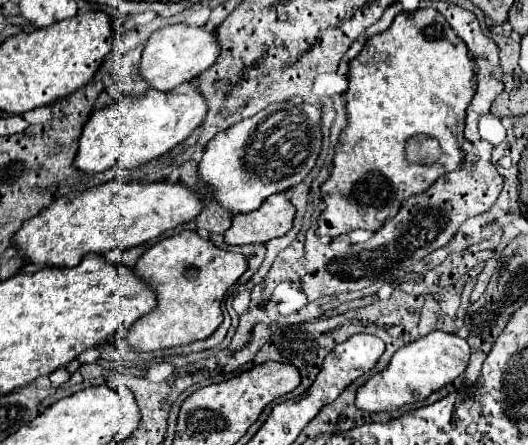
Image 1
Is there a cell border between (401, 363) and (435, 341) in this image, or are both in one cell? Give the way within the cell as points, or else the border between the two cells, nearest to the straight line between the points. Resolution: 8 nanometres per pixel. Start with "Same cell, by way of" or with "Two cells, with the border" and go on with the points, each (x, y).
Same cell, by way of (417, 355)

